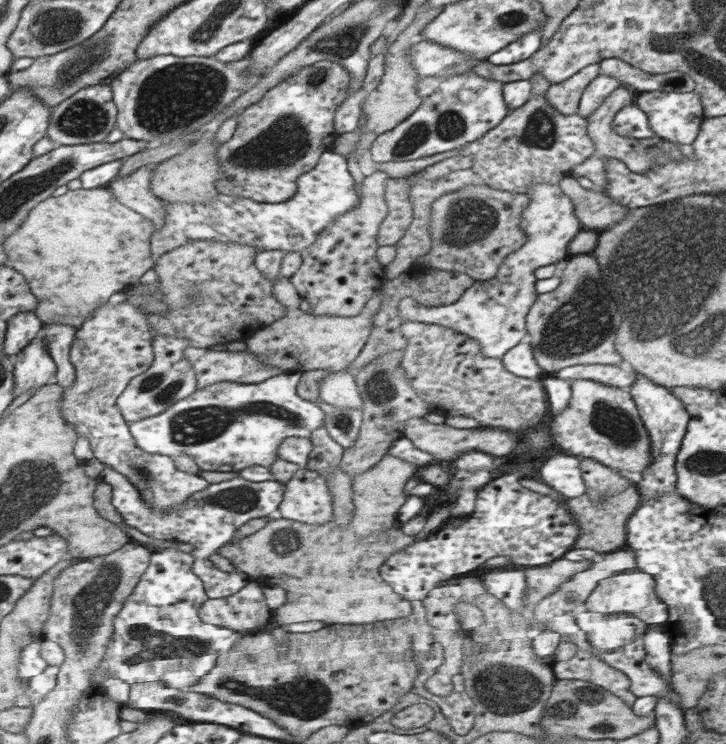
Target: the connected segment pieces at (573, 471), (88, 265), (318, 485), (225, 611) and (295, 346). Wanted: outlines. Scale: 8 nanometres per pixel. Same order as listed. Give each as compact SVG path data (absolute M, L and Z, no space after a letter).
M553 454L539 466L539 480L551 486L563 498L563 502L579 498L587 490L581 474L581 462L581 456Z
M105 188L95 190L69 190L63 196L53 196L41 202L25 220L25 226L9 238L5 250L9 252L11 268L17 268L31 284L33 294L41 300L41 310L37 316L45 322L65 322L73 324L77 330L101 308L109 302L115 292L129 292L133 286L141 282L149 270L155 270L153 264L153 238L155 238L155 222L127 204L119 202L119 198Z
M307 468L297 470L289 482L285 482L285 496L279 504L279 518L321 526L331 520L331 496L319 472Z
M259 584L245 586L241 592L229 598L209 598L201 606L201 618L207 624L233 628L233 630L253 630L249 634L261 632L275 612L265 604L263 588Z
M297 252L285 254L285 260L281 262L281 272L277 282L273 284L273 290L277 300L281 300L281 306L287 312L277 322L271 322L269 326L263 326L261 330L257 330L249 340L245 340L245 344L247 344L247 350L255 354L257 360L261 360L265 366L287 370L287 372L305 372L301 378L301 384L297 384L297 394L303 400L319 400L321 382L325 382L327 376L335 372L345 372L349 366L353 366L355 358L361 354L363 346L367 344L373 330L371 318L375 316L379 308L381 294L377 294L377 298L373 298L373 302L365 306L365 312L355 318L311 316L299 310L301 296L297 296L295 286L289 280L293 274L297 274L297 270L301 270L301 266L303 266L301 254Z

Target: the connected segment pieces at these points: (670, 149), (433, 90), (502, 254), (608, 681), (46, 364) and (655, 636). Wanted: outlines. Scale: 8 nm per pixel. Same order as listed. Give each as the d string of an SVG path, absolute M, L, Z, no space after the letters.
M619 86L619 88L615 88L615 90L605 98L605 102L587 118L587 122L589 122L589 136L591 136L591 140L593 140L595 154L593 154L589 160L585 160L581 166L573 168L571 174L569 174L571 178L575 178L575 180L585 178L585 180L593 182L597 190L605 190L607 184L609 184L607 170L605 170L605 168L607 168L607 160L619 160L619 162L623 162L631 172L635 172L635 174L645 174L645 172L653 166L653 158L657 158L659 154L667 154L667 156L671 156L671 158L681 158L679 150L677 150L675 146L671 146L669 142L665 142L663 138L639 140L639 138L621 136L621 134L617 134L617 132L613 130L613 118L615 118L615 114L617 114L621 108L631 106L631 104L635 102L635 98L637 98L637 92L635 92L635 90L631 90L631 88L627 88L627 86Z
M477 74L419 78L419 96L423 98L421 106L405 122L401 122L387 134L381 134L373 142L371 158L375 164L417 160L455 150L469 142L477 142L507 116L503 84L495 80L485 80Z
M467 186L437 198L431 204L433 250L417 264L429 270L467 274L475 282L495 278L503 260L527 240L525 232L519 230L519 222L529 200L527 194L511 194L489 186Z
M577 652L571 660L553 664L553 670L559 680L583 680L609 690L611 694L619 696L627 706L633 706L633 702L637 700L637 696L631 692L629 678L623 672L607 666L591 652Z
M35 338L19 356L15 356L15 396L21 396L29 390L39 392L57 378L57 364L47 352L47 342Z
M647 628L645 636L647 662L669 682L669 660L671 660L671 640L663 628Z

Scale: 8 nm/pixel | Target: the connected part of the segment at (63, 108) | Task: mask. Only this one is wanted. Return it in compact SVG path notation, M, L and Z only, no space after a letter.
M111 84L89 86L55 108L53 120L49 126L49 138L59 142L61 146L95 144L95 142L103 142L111 134L111 130L117 128L117 124L119 124L119 108L115 104L113 86Z

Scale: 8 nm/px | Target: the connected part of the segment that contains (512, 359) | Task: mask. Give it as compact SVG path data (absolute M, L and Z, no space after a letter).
M525 336L513 350L509 350L501 362L505 364L505 368L517 376L517 378L529 378L529 380L541 380L545 374L541 372L541 368L535 364L533 358L533 350L531 350L531 338Z

